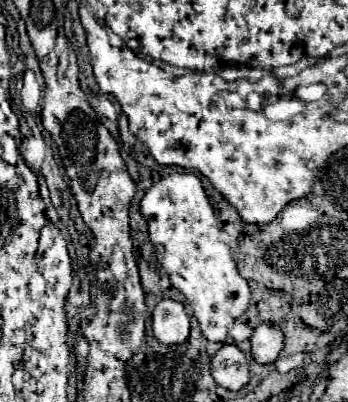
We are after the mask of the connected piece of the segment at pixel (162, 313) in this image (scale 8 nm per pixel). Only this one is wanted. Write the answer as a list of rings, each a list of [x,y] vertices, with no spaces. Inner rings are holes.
[[[162,299],[152,313],[154,337],[164,345],[180,345],[188,341],[190,317],[184,305],[174,299]]]

